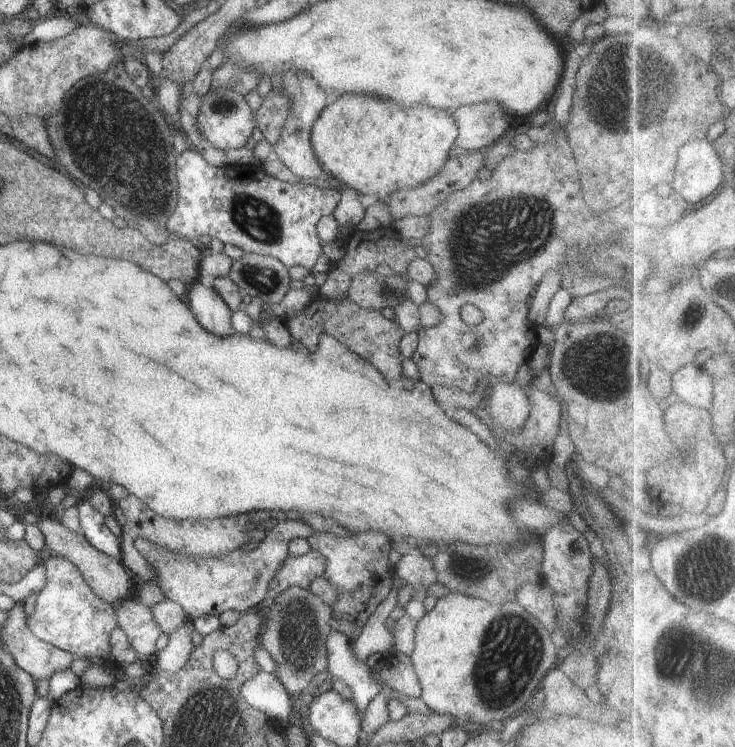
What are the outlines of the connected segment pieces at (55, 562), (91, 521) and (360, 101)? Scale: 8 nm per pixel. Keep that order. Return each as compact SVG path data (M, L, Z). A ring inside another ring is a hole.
M46 553L42 563L46 568L46 584L39 592L34 612L26 616L28 628L38 639L70 652L75 658L110 661L110 632L117 627L113 605L94 594L82 572L70 560Z
M87 495L79 501L78 510L80 512L80 532L84 538L94 548L97 548L98 552L103 552L106 556L122 562L119 538L108 529L104 515L92 506Z
M342 94L334 103L322 109L312 126L310 144L322 168L332 178L342 182L344 188L352 189L361 197L372 196L382 200L403 186L421 187L432 176L436 176L446 160L450 160L450 152L456 147L455 140L458 136L458 126L450 114L451 111L436 110L432 106L406 108L370 94Z

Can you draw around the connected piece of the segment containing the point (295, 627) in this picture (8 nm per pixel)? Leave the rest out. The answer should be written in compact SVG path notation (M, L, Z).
M290 586L282 594L271 595L266 602L268 612L260 634L259 644L262 645L276 662L276 674L280 682L286 686L291 698L296 698L302 690L309 689L314 676L328 668L326 656L326 638L333 630L330 618L333 612L323 600L312 591Z

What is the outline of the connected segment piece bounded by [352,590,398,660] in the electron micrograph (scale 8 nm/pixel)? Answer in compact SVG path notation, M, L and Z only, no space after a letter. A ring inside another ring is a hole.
M391 590L390 594L378 604L370 618L366 620L360 636L352 640L354 654L358 660L367 660L368 656L375 652L388 656L393 650L394 640L391 631L386 626L386 620L397 604L398 592Z

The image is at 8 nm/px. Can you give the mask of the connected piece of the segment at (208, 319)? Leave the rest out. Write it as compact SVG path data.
M197 279L190 284L187 305L196 316L196 320L214 334L232 336L232 311L222 297L207 283Z

